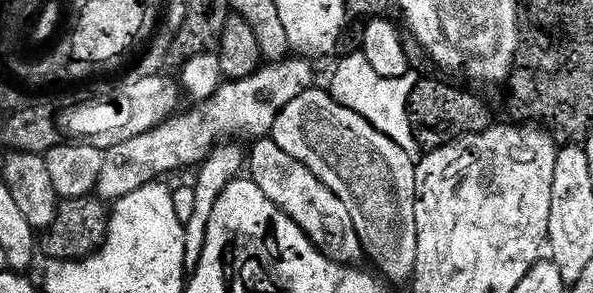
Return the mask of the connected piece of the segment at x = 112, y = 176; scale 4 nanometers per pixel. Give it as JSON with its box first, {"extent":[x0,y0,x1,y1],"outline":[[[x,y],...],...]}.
{"extent":[96,57,315,201],"outline":[[[287,57],[278,62],[267,62],[259,67],[256,73],[252,73],[252,77],[223,82],[215,89],[213,95],[199,106],[202,107],[199,111],[190,111],[187,115],[175,114],[155,131],[140,133],[140,137],[132,137],[132,141],[120,141],[120,145],[104,154],[104,169],[100,169],[100,181],[96,188],[97,198],[103,201],[117,201],[128,193],[136,193],[136,189],[144,185],[161,180],[166,177],[162,175],[168,174],[169,171],[182,171],[185,167],[197,168],[214,152],[215,147],[227,141],[237,140],[237,135],[269,136],[284,105],[292,105],[292,101],[296,101],[300,93],[315,86],[314,67],[309,61],[311,62],[306,57]]]}

